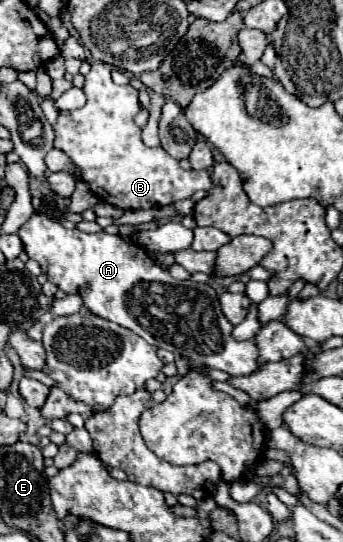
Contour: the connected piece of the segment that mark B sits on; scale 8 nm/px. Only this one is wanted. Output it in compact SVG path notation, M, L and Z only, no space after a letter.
M92 62L92 70L86 74L84 92L88 102L78 110L60 110L54 124L54 146L66 152L80 168L84 184L102 200L122 210L168 206L182 198L192 196L196 190L214 188L208 170L184 170L164 148L148 148L140 138L140 128L134 124L134 116L142 104L138 90L130 84L118 86L110 78L112 66L106 62Z

